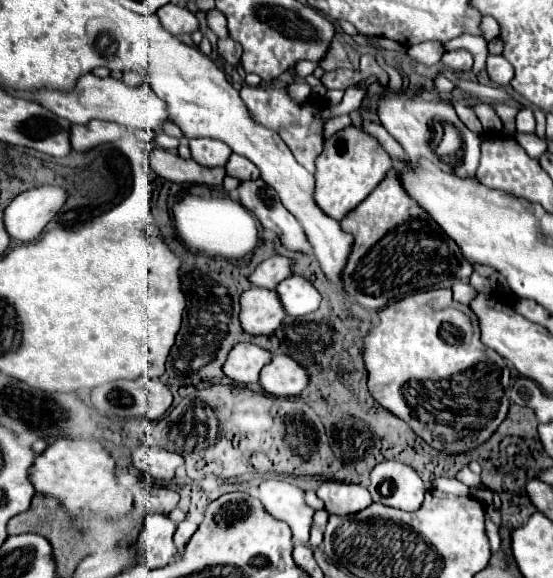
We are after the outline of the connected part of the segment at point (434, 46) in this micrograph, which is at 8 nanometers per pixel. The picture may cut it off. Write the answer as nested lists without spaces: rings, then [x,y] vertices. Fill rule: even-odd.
[[[421,43],[421,45],[415,45],[415,47],[409,47],[407,49],[407,55],[411,59],[415,59],[417,63],[423,63],[427,67],[433,67],[435,63],[439,63],[441,55],[443,55],[443,49],[441,49],[441,43]]]

